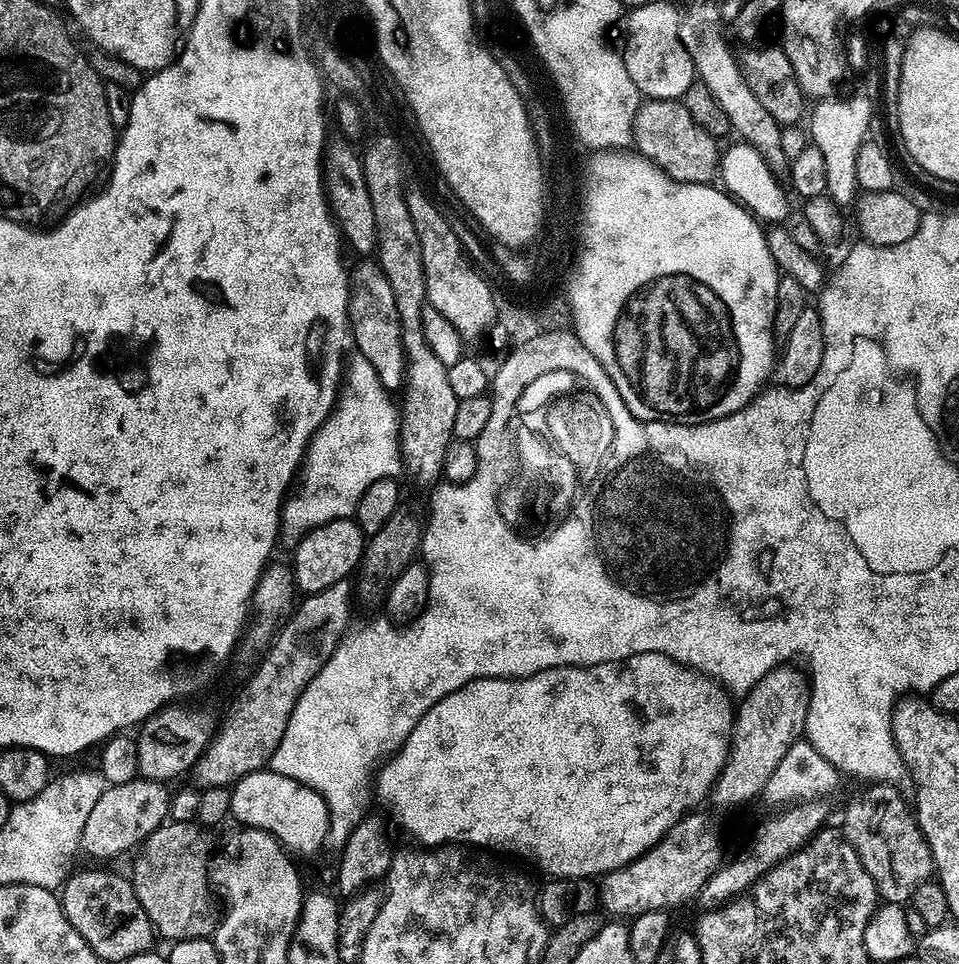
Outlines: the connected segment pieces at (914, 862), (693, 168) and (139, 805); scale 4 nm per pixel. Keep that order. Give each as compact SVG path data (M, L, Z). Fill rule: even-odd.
M876 782L848 804L844 812L842 835L858 854L862 866L874 878L881 901L907 905L923 884L933 879L931 847L924 840L909 801L896 789L895 783Z
M645 99L636 116L634 148L644 159L658 165L671 180L683 184L712 184L720 171L721 145L694 122L683 99Z
M143 778L107 785L82 829L79 851L96 860L108 860L111 856L122 855L123 852L131 853L143 844L151 832L158 830L169 819L170 792L164 788L167 787L159 780Z

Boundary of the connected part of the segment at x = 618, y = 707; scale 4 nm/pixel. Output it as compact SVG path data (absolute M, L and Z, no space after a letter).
M653 652L634 654L626 660L592 664L588 668L551 668L519 679L475 680L442 698L418 721L404 745L379 765L374 792L392 811L393 818L408 828L409 834L420 843L417 845L425 849L460 846L465 843L464 836L472 836L473 842L484 848L533 860L548 878L580 882L592 878L588 876L599 877L601 873L618 870L646 854L646 850L657 844L684 815L699 809L696 807L709 799L712 784L727 755L734 719L723 698L721 689L703 675L695 674L668 656Z

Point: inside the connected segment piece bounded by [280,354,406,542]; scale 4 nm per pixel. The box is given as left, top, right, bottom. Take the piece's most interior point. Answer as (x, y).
(358, 444)

